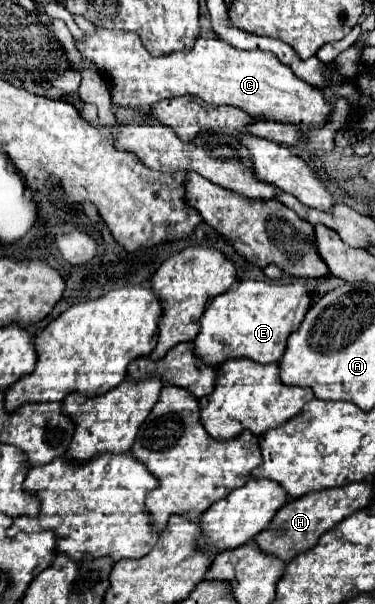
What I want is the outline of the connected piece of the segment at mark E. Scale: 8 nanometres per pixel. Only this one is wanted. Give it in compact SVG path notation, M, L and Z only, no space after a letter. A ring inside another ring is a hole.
M244 280L216 296L204 310L194 352L210 366L218 366L230 358L250 358L262 364L278 362L286 350L288 336L300 328L310 302L312 298L302 282L278 284L272 280Z

